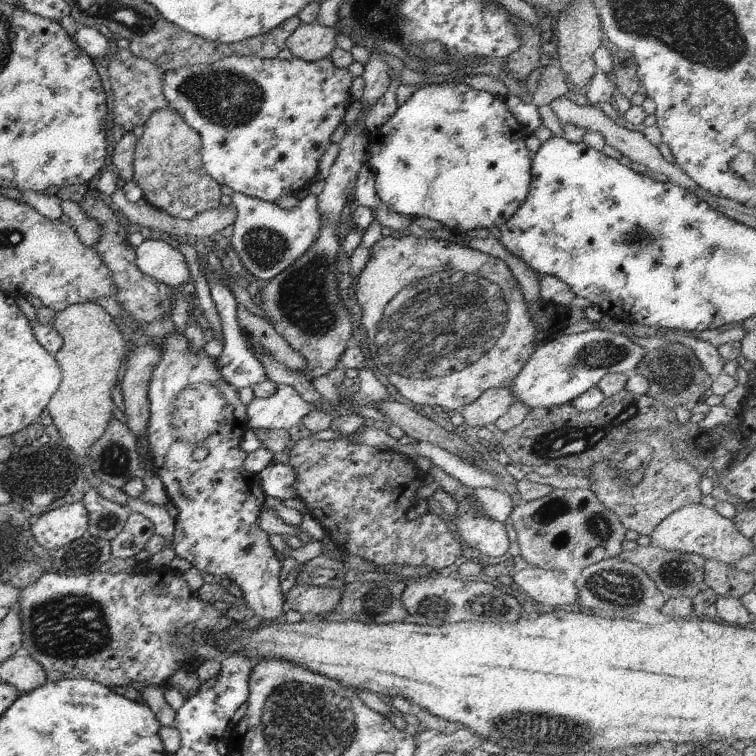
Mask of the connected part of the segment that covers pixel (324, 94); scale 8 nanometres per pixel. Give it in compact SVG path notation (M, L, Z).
M232 55L224 57L222 60L215 63L206 65L189 65L167 69L164 75L163 93L166 100L169 101L169 108L182 115L188 126L200 133L202 141L202 164L205 171L216 181L218 184L229 186L237 193L248 195L255 199L262 199L263 201L273 203L276 198L280 196L296 195L304 188L310 188L316 182L316 174L318 174L318 164L320 159L324 156L324 152L328 150L330 136L334 134L334 130L342 124L344 115L346 114L350 105L354 102L350 93L352 86L352 75L354 72L348 70L348 67L337 68L330 57L326 57L314 62L308 62L298 57L292 59L280 60L279 58L270 59L260 56L246 56L246 55Z

